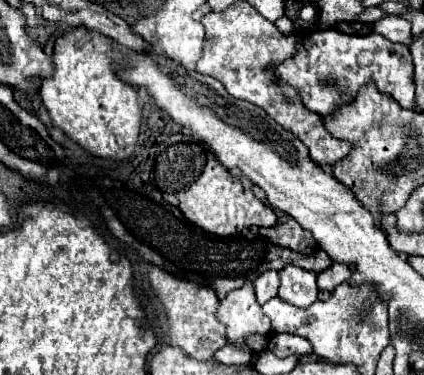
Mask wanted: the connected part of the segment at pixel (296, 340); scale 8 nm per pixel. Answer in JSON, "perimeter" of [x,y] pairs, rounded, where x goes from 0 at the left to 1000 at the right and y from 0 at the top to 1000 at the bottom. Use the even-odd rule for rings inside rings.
{"perimeter":[[[644,891],[644,907],[634,912],[634,933],[653,955],[677,955],[686,944],[710,944],[710,949],[738,944],[738,928],[719,901],[686,896],[686,891]]]}

